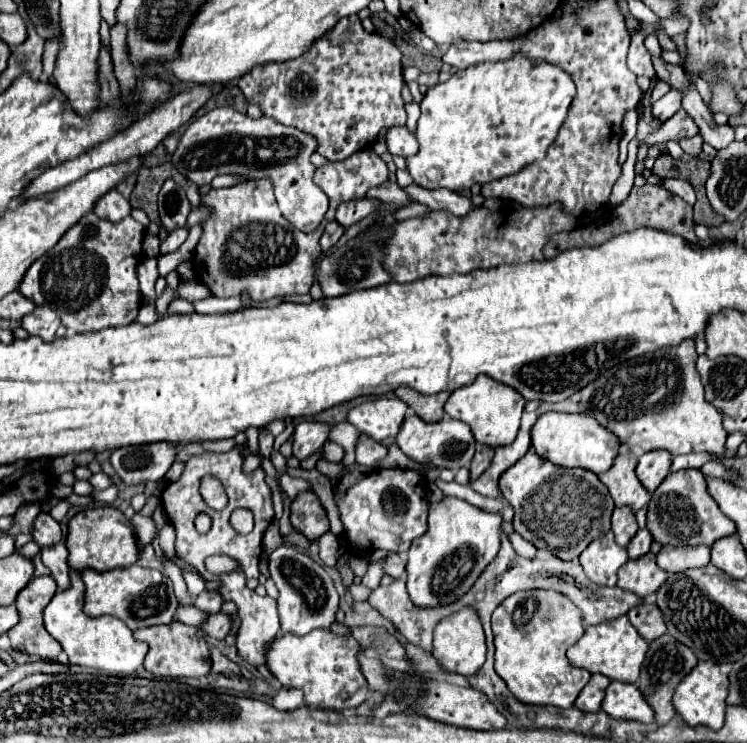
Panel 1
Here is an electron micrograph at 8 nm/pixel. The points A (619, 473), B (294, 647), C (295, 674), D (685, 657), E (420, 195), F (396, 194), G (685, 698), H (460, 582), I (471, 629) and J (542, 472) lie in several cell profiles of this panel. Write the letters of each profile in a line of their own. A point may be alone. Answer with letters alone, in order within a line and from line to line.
A
B C
D
E
F
G
H
I
J

